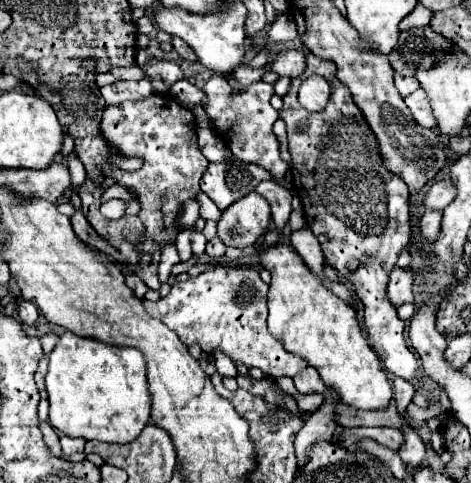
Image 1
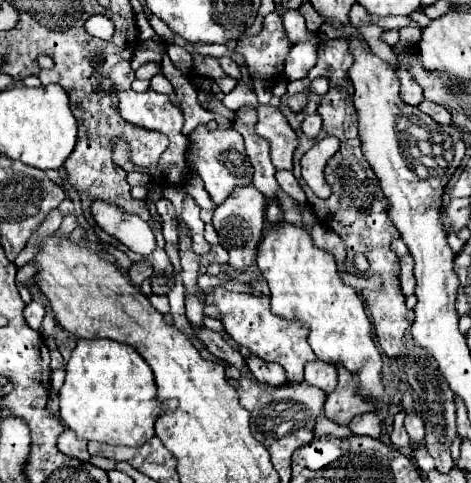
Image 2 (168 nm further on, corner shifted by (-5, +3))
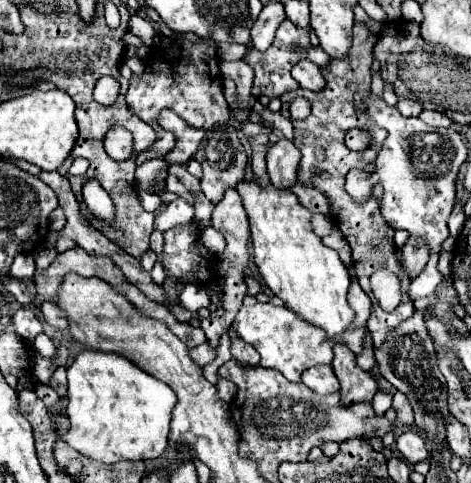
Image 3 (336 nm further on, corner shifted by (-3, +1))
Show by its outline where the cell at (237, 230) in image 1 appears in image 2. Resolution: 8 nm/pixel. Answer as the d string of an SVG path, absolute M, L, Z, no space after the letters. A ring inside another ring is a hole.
M253 186L235 188L229 194L229 198L215 208L213 226L221 238L221 246L229 252L231 270L245 272L255 260L255 252L263 234L263 216L265 216L265 196Z

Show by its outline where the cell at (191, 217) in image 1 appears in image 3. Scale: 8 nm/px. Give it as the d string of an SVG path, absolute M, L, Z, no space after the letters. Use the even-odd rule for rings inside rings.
M185 284L179 294L179 302L189 312L197 312L199 308L209 306L209 296L201 284Z

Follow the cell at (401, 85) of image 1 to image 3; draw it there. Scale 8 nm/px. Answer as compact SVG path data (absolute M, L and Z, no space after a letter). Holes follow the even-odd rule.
M399 98L397 110L399 110L403 116L419 116L421 110L423 110L423 106L421 106L421 102L413 102L413 100L409 100L409 98Z

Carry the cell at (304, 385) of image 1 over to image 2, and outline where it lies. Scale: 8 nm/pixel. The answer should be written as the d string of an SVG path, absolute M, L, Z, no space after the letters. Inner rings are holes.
M313 360L305 364L305 382L329 394L337 386L337 366L325 364L321 360Z

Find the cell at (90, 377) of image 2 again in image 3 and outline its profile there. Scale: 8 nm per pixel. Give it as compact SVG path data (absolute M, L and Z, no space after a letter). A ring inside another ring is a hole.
M83 350L67 368L69 432L63 440L81 454L115 464L119 460L159 458L167 448L175 392L151 378L121 354Z

